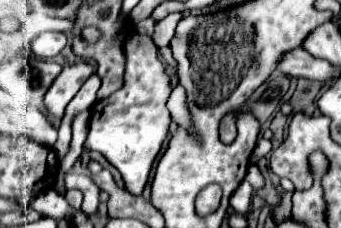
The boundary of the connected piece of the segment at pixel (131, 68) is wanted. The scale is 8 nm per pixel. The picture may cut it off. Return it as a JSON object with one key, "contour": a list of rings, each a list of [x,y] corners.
{"contour":[[[134,33],[134,37],[130,37],[124,45],[124,55],[124,85],[110,97],[92,105],[84,149],[96,149],[102,153],[120,171],[126,189],[140,195],[150,179],[154,159],[170,133],[170,113],[166,109],[166,101],[170,97],[172,79],[166,73],[164,63],[158,59],[156,45],[150,37]]]}

